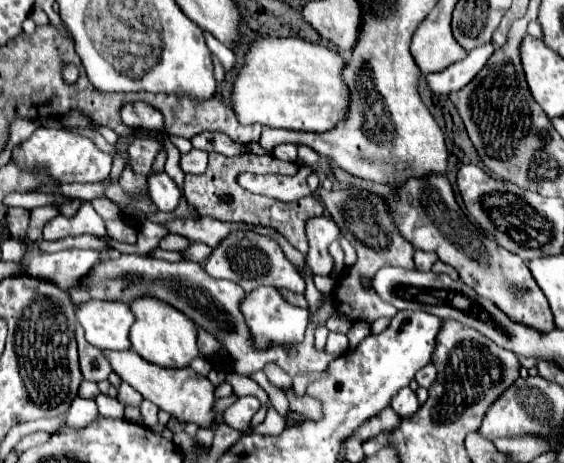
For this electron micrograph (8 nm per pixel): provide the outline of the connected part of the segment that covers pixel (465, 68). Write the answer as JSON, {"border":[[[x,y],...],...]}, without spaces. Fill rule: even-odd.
{"border":[[[488,42],[484,46],[476,46],[474,50],[468,52],[468,56],[464,60],[454,62],[452,66],[448,66],[444,72],[438,74],[430,74],[426,76],[428,86],[438,92],[438,94],[450,94],[454,90],[464,88],[488,62],[488,58],[494,54],[494,44]]]}

